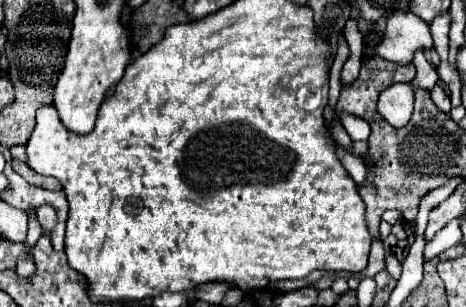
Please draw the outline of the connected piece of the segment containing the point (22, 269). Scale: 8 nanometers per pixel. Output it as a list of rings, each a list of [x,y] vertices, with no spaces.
[[[30,253],[16,261],[16,273],[20,277],[26,277],[26,279],[30,279],[34,275],[34,263],[32,263],[32,255]]]

